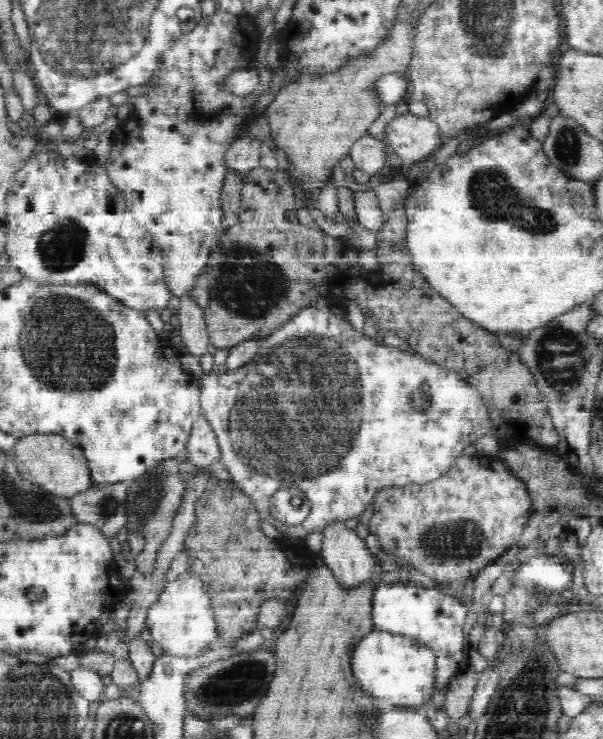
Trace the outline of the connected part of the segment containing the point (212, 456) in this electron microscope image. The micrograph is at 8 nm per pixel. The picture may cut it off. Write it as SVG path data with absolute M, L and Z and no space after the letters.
M202 414L192 424L182 455L197 467L208 467L222 457L215 432Z

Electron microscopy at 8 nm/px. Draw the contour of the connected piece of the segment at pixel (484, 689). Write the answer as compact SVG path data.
M500 668L488 669L480 675L480 680L469 702L469 708L466 710L466 715L471 718L471 720L468 718L468 723L477 723L484 716L495 694L499 677Z

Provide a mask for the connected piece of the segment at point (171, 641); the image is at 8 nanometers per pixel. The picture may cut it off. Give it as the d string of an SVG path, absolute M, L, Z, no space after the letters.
M181 574L177 579L165 584L156 602L147 607L145 627L164 653L194 656L207 650L206 646L216 645L216 625L213 624L212 609L208 606L208 595L191 574Z

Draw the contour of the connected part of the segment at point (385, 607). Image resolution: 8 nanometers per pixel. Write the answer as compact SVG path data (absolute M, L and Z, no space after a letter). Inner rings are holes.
M414 582L375 583L372 592L372 622L378 633L412 637L416 643L435 650L439 670L436 690L448 684L463 671L468 670L467 655L462 653L464 632L462 626L468 608L456 596L445 595L438 589L416 586Z

